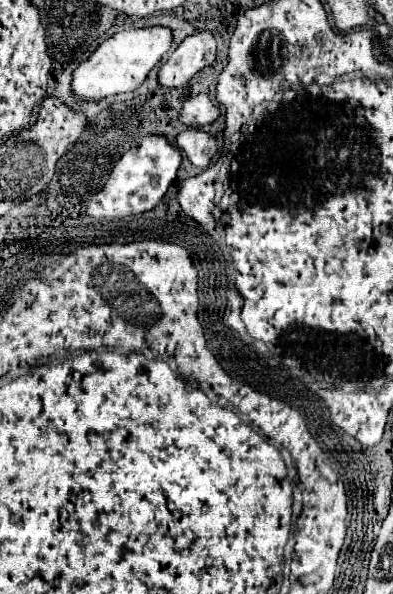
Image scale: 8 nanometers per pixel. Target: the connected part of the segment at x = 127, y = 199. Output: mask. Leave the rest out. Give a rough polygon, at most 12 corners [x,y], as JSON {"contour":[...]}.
{"contour":[[149,135],[113,167],[87,215],[119,219],[153,209],[181,151]]}

